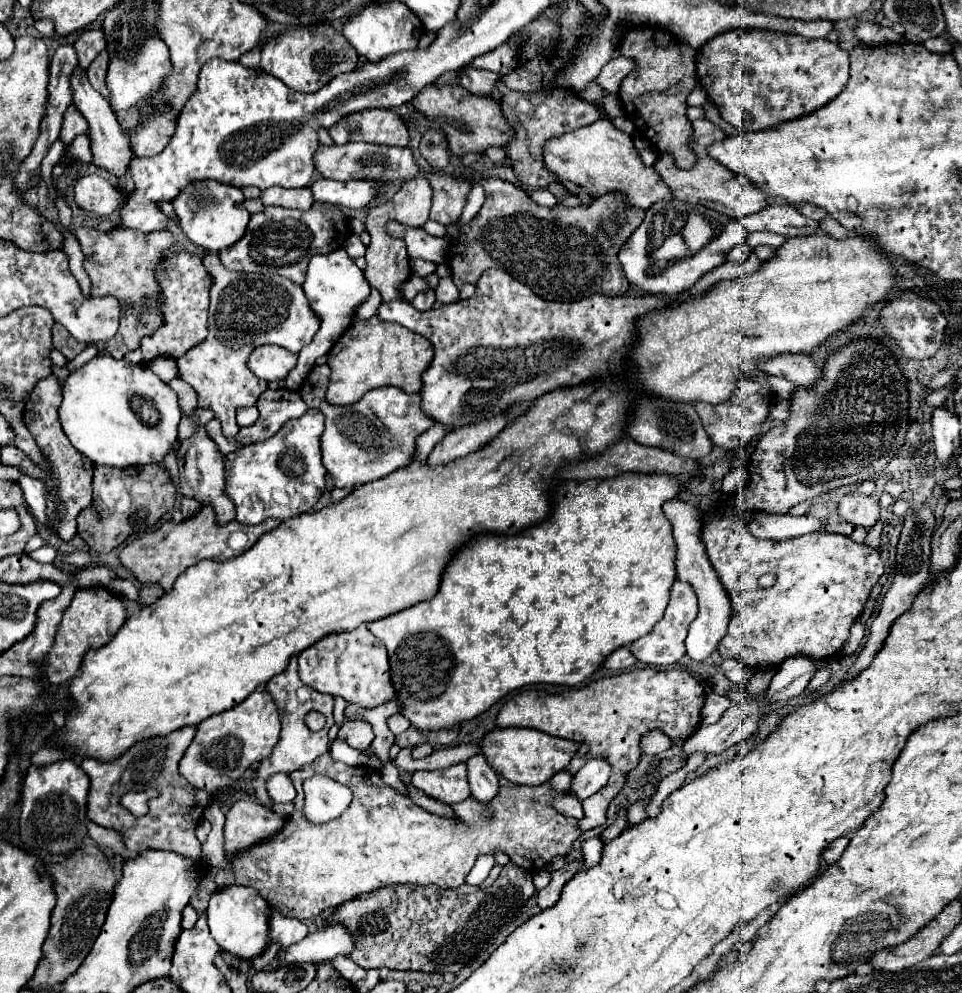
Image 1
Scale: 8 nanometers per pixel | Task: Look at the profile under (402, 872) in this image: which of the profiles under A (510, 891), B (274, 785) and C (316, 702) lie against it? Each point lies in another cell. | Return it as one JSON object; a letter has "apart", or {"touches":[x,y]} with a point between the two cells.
{"A":{"touches":[399,883]},"B":{"touches":[293,786]},"C":{"touches":[309,764]}}

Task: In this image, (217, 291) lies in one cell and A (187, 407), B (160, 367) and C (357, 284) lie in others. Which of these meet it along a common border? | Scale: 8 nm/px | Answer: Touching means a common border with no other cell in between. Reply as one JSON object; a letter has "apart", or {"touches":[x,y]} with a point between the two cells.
{"A":{"touches":[190,387]},"B":{"touches":[177,367]},"C":{"touches":[314,313]}}

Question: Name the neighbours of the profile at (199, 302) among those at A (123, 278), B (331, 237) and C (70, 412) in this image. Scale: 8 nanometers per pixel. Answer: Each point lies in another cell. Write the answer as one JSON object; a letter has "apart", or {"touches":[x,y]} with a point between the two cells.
{"A":{"touches":[160,307]},"B":"apart","C":{"touches":[134,363]}}

